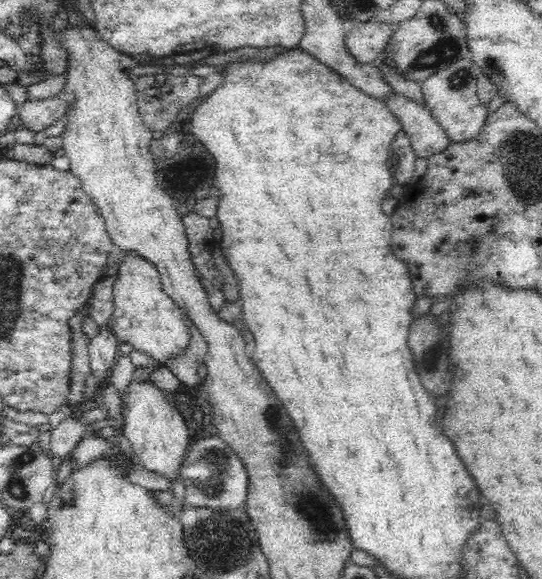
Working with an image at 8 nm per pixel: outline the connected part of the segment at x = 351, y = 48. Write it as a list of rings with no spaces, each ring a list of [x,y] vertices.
[[[368,22],[360,27],[347,29],[345,45],[348,53],[359,64],[375,65],[380,58],[385,46],[392,36],[395,27],[393,24],[382,22]]]

